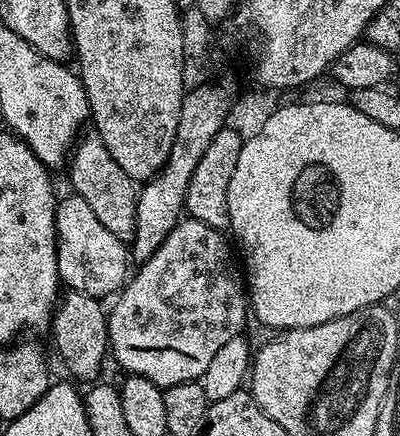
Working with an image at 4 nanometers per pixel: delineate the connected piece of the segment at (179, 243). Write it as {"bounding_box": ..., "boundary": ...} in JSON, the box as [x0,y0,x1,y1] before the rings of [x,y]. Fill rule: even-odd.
{"bounding_box":[107,217,249,389],"boundary":[[[190,217],[180,218],[178,225],[169,233],[169,237],[165,237],[165,241],[161,241],[157,253],[153,253],[153,257],[142,260],[138,264],[139,272],[136,275],[134,272],[127,282],[123,284],[117,298],[114,300],[116,303],[109,307],[107,341],[110,358],[112,360],[115,358],[124,367],[124,372],[127,375],[140,375],[149,381],[153,381],[153,385],[164,389],[173,385],[199,381],[205,373],[205,369],[212,363],[213,357],[216,356],[217,349],[220,349],[230,338],[238,336],[243,331],[243,322],[246,321],[247,315],[249,319],[249,292],[245,286],[245,275],[241,270],[240,260],[237,255],[237,260],[235,260],[235,255],[231,252],[231,247],[227,244],[226,238],[228,239],[228,236],[218,227],[210,227]]]}

